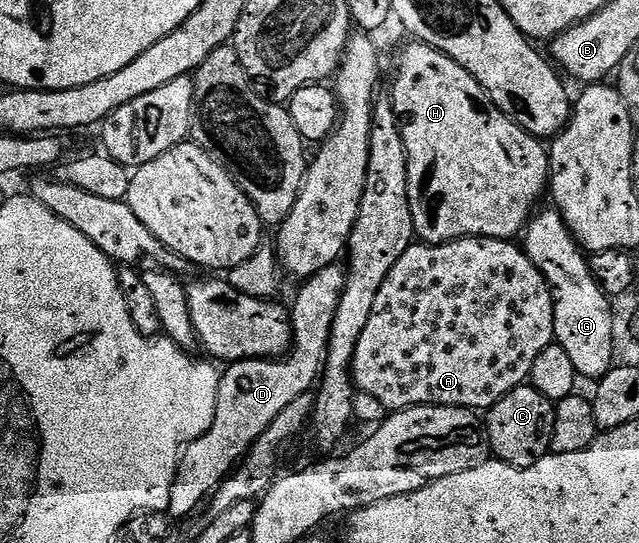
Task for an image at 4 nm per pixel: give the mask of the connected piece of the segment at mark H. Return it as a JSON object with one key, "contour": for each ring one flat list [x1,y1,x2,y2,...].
{"contour":[[408,41,400,51,400,60,396,63,396,80,392,83,392,96,390,102,401,120,408,119,408,124,403,124,404,151,408,155,408,196,410,197,410,213,414,217,415,238,421,243,453,243,455,239,507,239,515,240,527,228,534,212,541,206,540,198,545,198,550,187,550,168,548,165,549,148,526,129,522,129,506,113,494,105,494,101,470,77,458,61,446,57,438,49,419,41]]}

